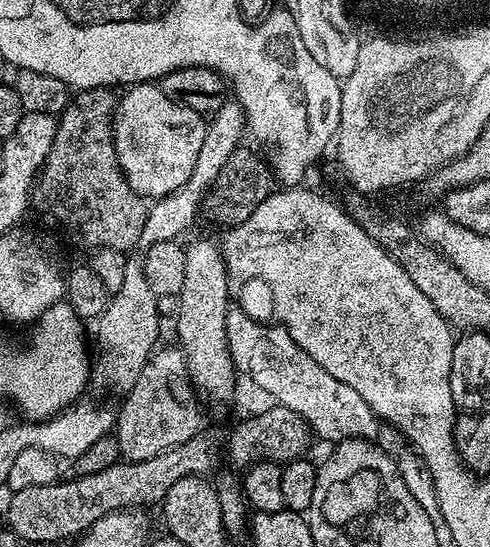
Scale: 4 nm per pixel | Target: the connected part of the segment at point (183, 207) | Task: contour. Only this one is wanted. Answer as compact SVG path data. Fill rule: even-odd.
M234 99L224 100L223 105L218 111L212 114L208 122L205 140L201 145L201 152L197 155L196 166L189 175L185 185L177 191L171 192L165 197L158 198L149 208L145 221L145 227L141 231L142 246L152 245L161 241L178 240L195 221L198 219L204 196L211 188L212 183L221 173L222 167L228 162L229 156L239 147L243 133L246 130L246 117L243 106Z

